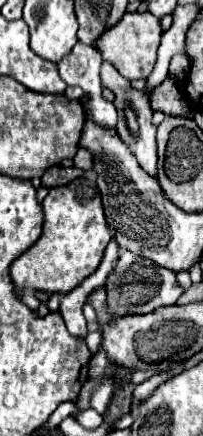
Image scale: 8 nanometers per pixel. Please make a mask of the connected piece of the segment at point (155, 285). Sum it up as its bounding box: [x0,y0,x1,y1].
[105,250,183,318]

